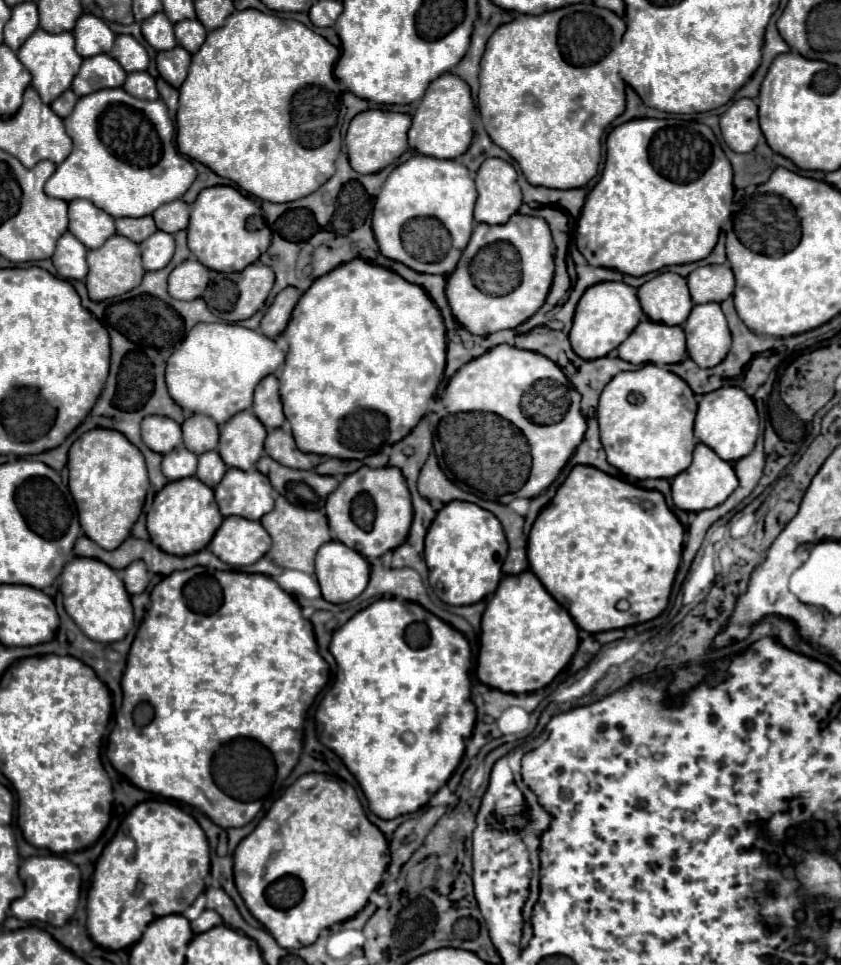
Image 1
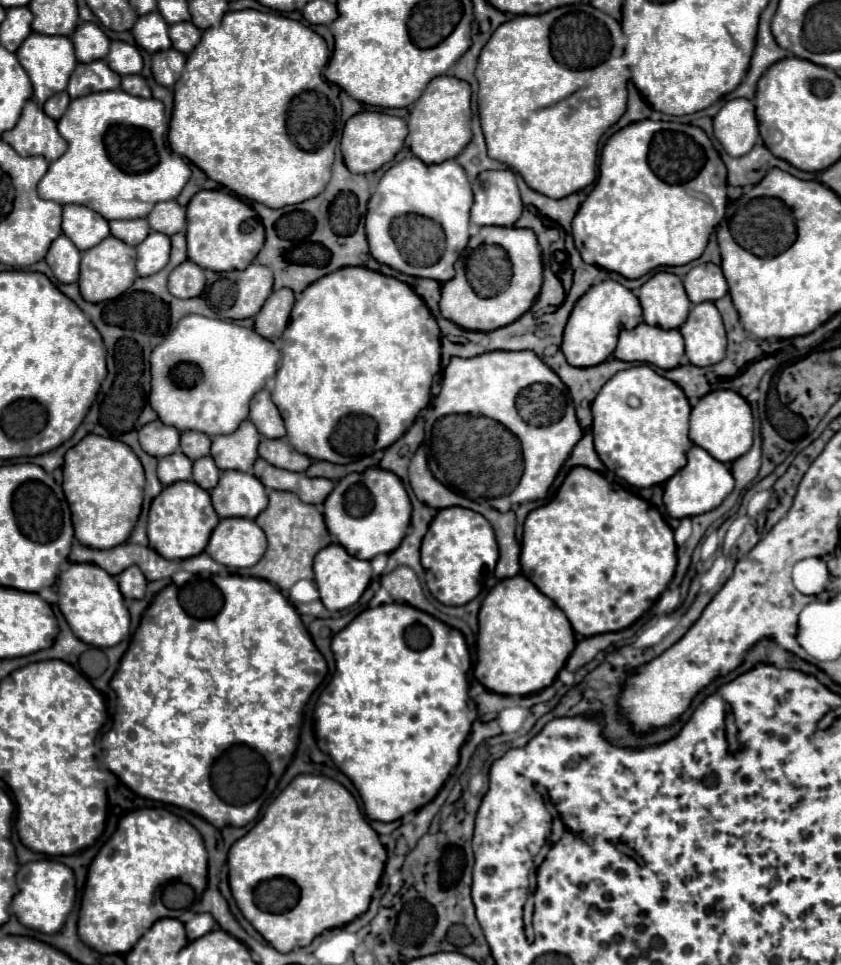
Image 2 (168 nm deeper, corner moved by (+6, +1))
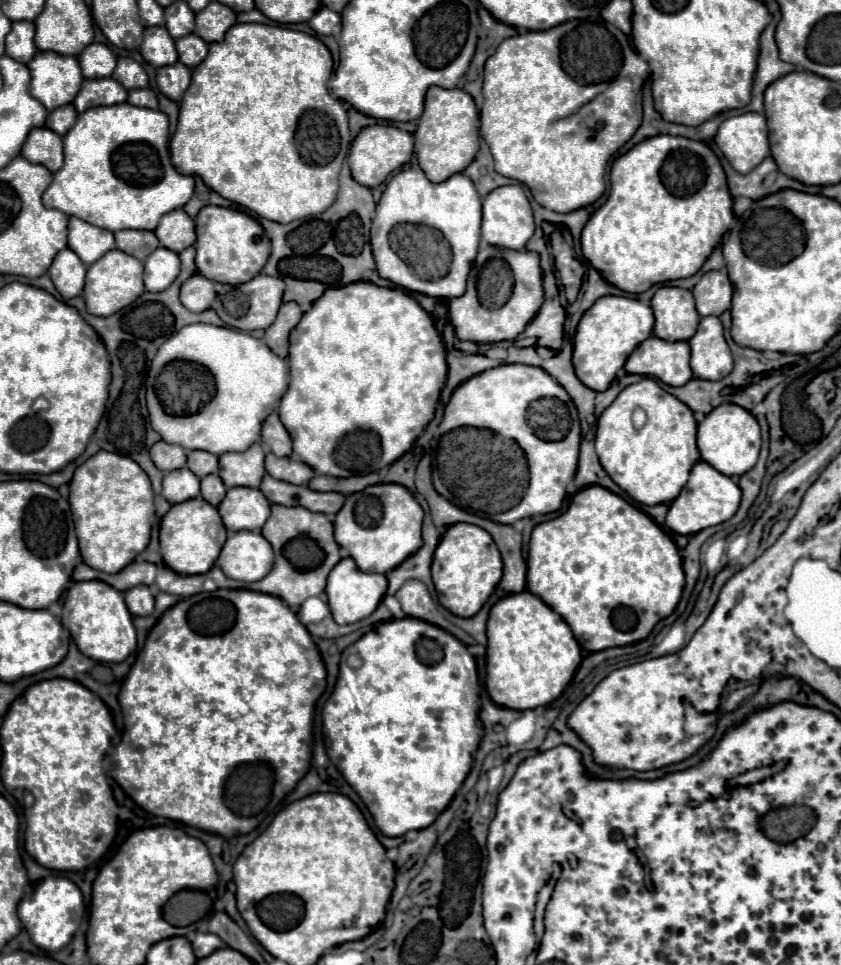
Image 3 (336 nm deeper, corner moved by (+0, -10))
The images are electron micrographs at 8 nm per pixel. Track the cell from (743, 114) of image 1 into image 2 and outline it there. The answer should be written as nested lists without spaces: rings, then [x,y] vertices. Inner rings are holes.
[[[748,99],[728,101],[714,117],[714,135],[728,155],[732,157],[746,155],[758,139],[754,105]]]

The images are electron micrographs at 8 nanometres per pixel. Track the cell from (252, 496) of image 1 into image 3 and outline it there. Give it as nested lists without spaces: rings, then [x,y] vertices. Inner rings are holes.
[[[230,488],[218,506],[228,532],[260,530],[270,516],[270,502],[256,488]]]

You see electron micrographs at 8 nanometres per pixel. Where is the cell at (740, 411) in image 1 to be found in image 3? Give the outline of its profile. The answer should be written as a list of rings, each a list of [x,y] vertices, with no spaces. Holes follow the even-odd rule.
[[[720,404],[698,424],[698,450],[702,460],[726,476],[742,476],[748,472],[758,460],[761,443],[761,429],[756,418],[736,404]]]

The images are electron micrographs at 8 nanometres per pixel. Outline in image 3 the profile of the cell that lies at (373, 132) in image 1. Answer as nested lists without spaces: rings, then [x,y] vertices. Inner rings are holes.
[[[376,124],[376,126],[362,128],[360,134],[354,138],[354,142],[350,146],[350,156],[348,156],[348,164],[350,164],[354,180],[358,180],[358,184],[362,184],[366,188],[380,186],[394,170],[398,170],[400,166],[410,162],[412,142],[414,142],[412,134],[398,130],[394,126]]]

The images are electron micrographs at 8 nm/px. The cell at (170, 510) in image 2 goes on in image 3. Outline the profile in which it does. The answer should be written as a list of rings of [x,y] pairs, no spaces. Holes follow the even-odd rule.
[[[202,498],[186,500],[182,504],[174,504],[168,514],[162,518],[160,524],[160,554],[168,568],[174,568],[174,572],[182,576],[192,574],[206,574],[214,560],[218,558],[218,552],[222,550],[222,544],[226,542],[226,528],[220,520],[220,514],[214,506],[206,504]]]

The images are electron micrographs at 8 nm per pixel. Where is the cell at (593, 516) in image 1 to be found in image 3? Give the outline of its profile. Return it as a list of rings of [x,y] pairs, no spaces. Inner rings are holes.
[[[590,486],[578,490],[562,516],[534,528],[529,542],[526,588],[570,624],[574,638],[584,650],[600,652],[644,640],[662,618],[670,616],[684,590],[684,570],[676,544],[650,516],[614,492]]]

